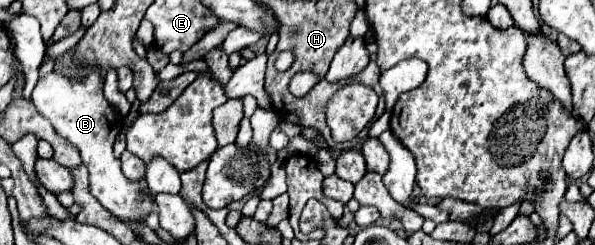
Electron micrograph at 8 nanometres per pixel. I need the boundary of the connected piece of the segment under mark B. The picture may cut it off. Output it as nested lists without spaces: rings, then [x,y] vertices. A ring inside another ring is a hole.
[[[91,69],[83,77],[73,77],[51,71],[49,75],[39,77],[31,99],[35,109],[51,121],[55,131],[79,149],[81,161],[89,169],[91,195],[119,221],[145,223],[145,217],[153,211],[153,201],[149,199],[147,181],[129,181],[121,171],[121,161],[113,155],[113,143],[121,131],[123,119],[103,95],[103,73]]]

